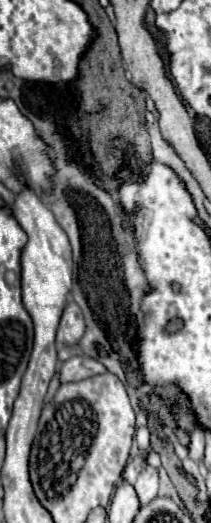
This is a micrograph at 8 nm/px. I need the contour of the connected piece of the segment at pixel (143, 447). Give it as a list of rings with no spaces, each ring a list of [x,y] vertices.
[[[147,426],[138,427],[135,439],[141,452],[145,452],[150,446],[150,431]]]

